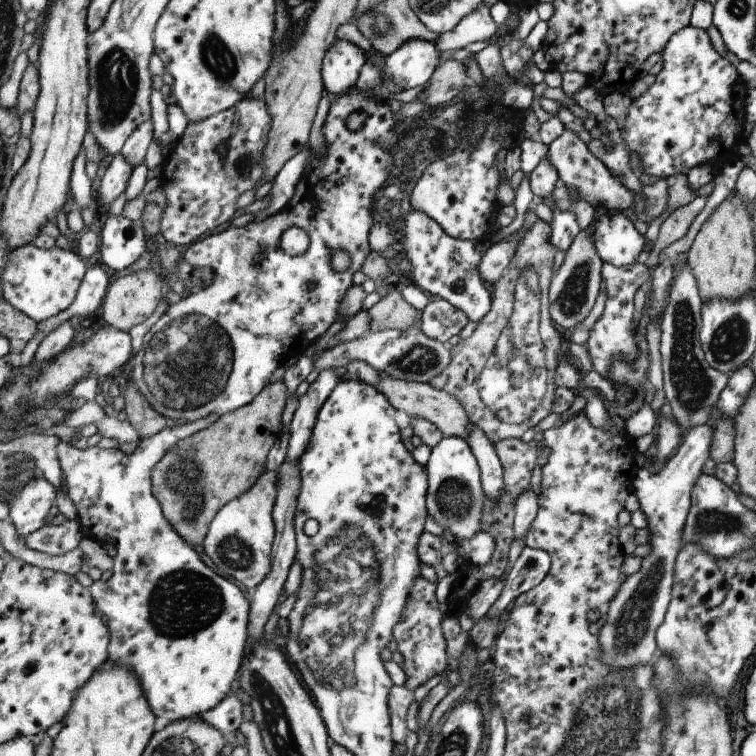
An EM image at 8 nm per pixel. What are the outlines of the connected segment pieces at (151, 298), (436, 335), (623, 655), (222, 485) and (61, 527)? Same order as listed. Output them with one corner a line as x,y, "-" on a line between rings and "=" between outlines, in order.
151,267
129,273
118,278
109,285
107,294
102,304
102,316
104,320
119,331
128,331
143,324
161,304
163,296
163,273
157,274
=
440,298
430,300
423,310
421,329
427,336
447,344
451,336
457,336
470,323
466,312
=
706,424
692,426
689,430
684,432
683,438
679,446
676,448
675,454
673,454
672,458
667,460
667,462
662,466
661,470
659,470
656,474
650,474
649,472
647,472
646,469
641,468
641,470
638,472
637,478
634,483
634,493
637,495
637,498
639,498
641,510
645,511
645,514
647,515
649,521
649,526
647,528
650,534
650,538
647,543
649,545
649,553
648,555
642,558
639,570
626,576
627,579
624,580
624,583
620,588
620,593
616,596
615,599
612,600
611,608
609,609
608,612
607,622
604,624
604,627
600,632
600,646
604,649
604,651
601,651
602,662
605,665
611,667
612,670
621,670
621,668
623,668
624,666
627,669
636,670
636,668
640,667
641,665
650,665
657,654
656,630
657,627
661,624
661,621
663,620
666,608
668,607
668,602
670,601
670,592
673,584
673,575
674,575
674,558
676,557
676,554
678,553
678,550
682,545
684,524
685,522
687,522
688,511
691,510
692,506
691,503
692,488
693,486
695,486
697,478
699,478
699,476
701,475
701,465
703,464
703,462
705,462
705,459
709,457
709,448
711,446
711,442
712,442
712,429
710,427
708,427
=
281,380
269,384
256,396
247,407
241,407
239,411
221,415
217,422
209,428
203,429
190,437
180,440
161,459
161,462
153,469
152,485
153,494
160,500
164,515
176,531
189,544
201,546
208,538
208,532
216,519
217,513
232,499
239,498
259,481
265,473
265,462
271,452
271,448
277,442
278,434
283,432
283,410
287,404
287,386
=
65,520
63,524
43,526
21,540
23,545
40,553
52,556
64,555
79,546
83,538
78,524
79,521

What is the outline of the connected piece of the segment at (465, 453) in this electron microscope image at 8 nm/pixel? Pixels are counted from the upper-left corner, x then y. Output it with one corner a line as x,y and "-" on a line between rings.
445,437
433,450
428,462
425,464
429,475
428,513
444,529
449,528
451,534
459,540
473,538
483,530
483,516
490,505
485,502
480,464
472,451
468,440
464,437

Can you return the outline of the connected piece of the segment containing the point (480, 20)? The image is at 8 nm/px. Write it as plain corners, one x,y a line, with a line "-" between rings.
481,3
477,10
463,19
451,32
439,35
434,43
443,52
445,50
463,51
471,42
489,40
491,36
497,34
498,28
490,7

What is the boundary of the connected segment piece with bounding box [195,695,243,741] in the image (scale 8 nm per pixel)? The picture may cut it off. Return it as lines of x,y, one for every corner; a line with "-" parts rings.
229,695
221,704
195,719
206,720
209,724
221,729
227,741
233,741
235,731
243,724
243,704
237,696

